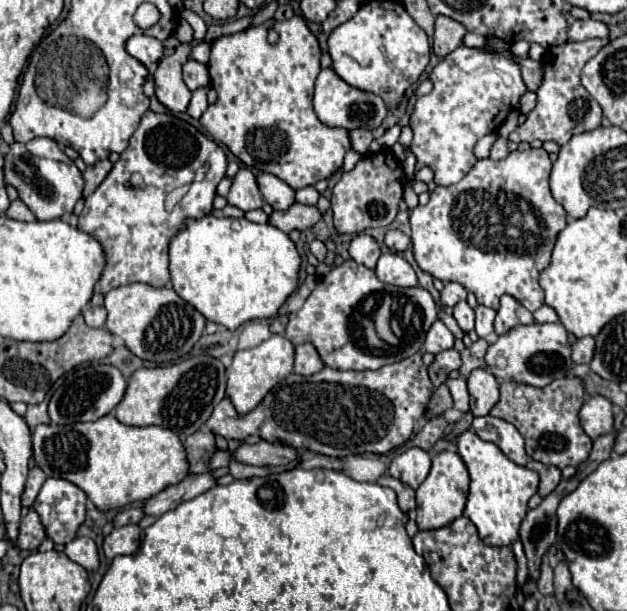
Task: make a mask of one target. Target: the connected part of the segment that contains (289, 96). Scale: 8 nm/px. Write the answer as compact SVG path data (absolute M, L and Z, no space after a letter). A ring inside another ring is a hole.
M299 16L283 22L267 20L261 26L251 26L233 36L217 38L211 44L211 58L207 64L211 84L217 92L217 102L203 112L203 128L213 136L215 142L225 144L243 164L275 174L295 190L313 186L321 178L329 178L343 166L343 156L351 148L351 140L347 130L323 126L313 112L313 84L321 70L319 58L321 50L317 38ZM269 28L275 28L279 34L275 44L267 42Z

